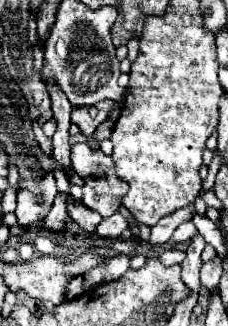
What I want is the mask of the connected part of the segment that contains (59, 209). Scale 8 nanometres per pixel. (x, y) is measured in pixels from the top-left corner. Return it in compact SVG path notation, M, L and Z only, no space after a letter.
M59 193L55 197L55 203L53 203L53 209L49 211L49 215L41 221L41 227L47 229L47 231L63 231L65 225L71 221L69 217L69 211L67 211L67 201L71 197L69 195L63 195Z

